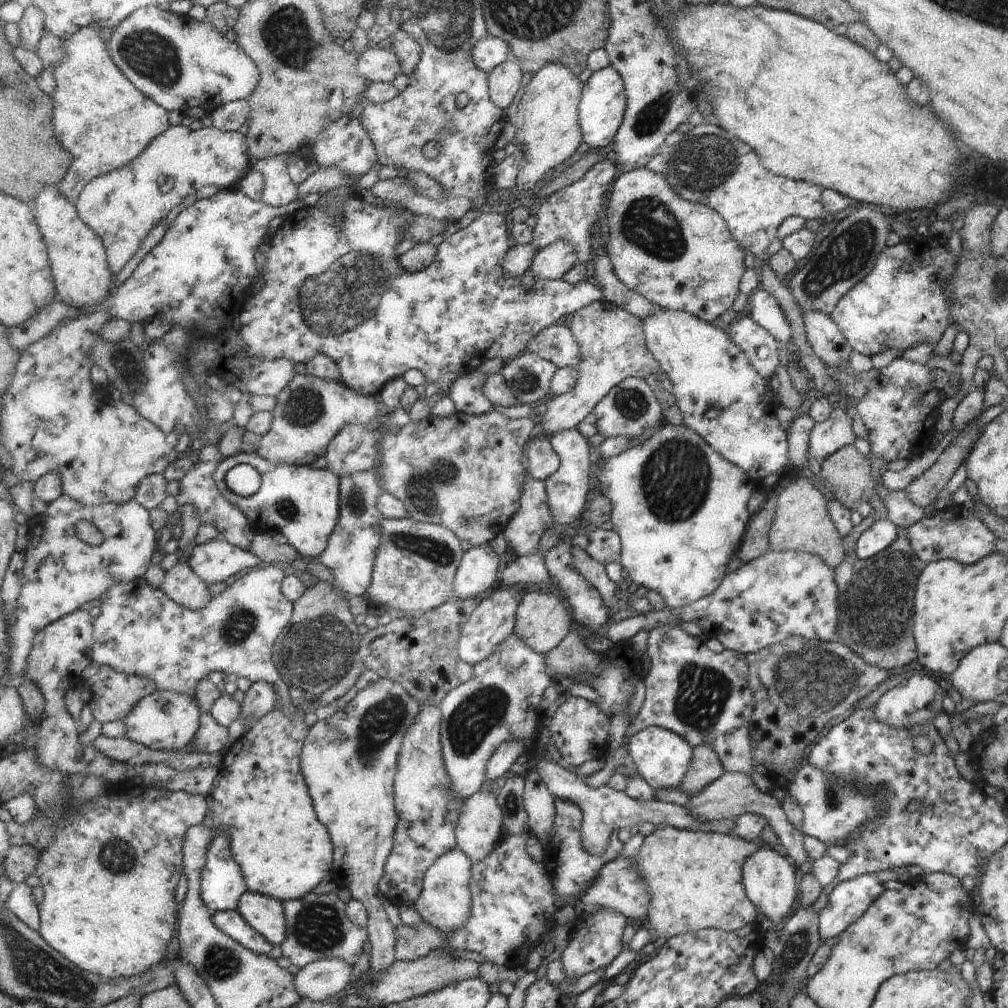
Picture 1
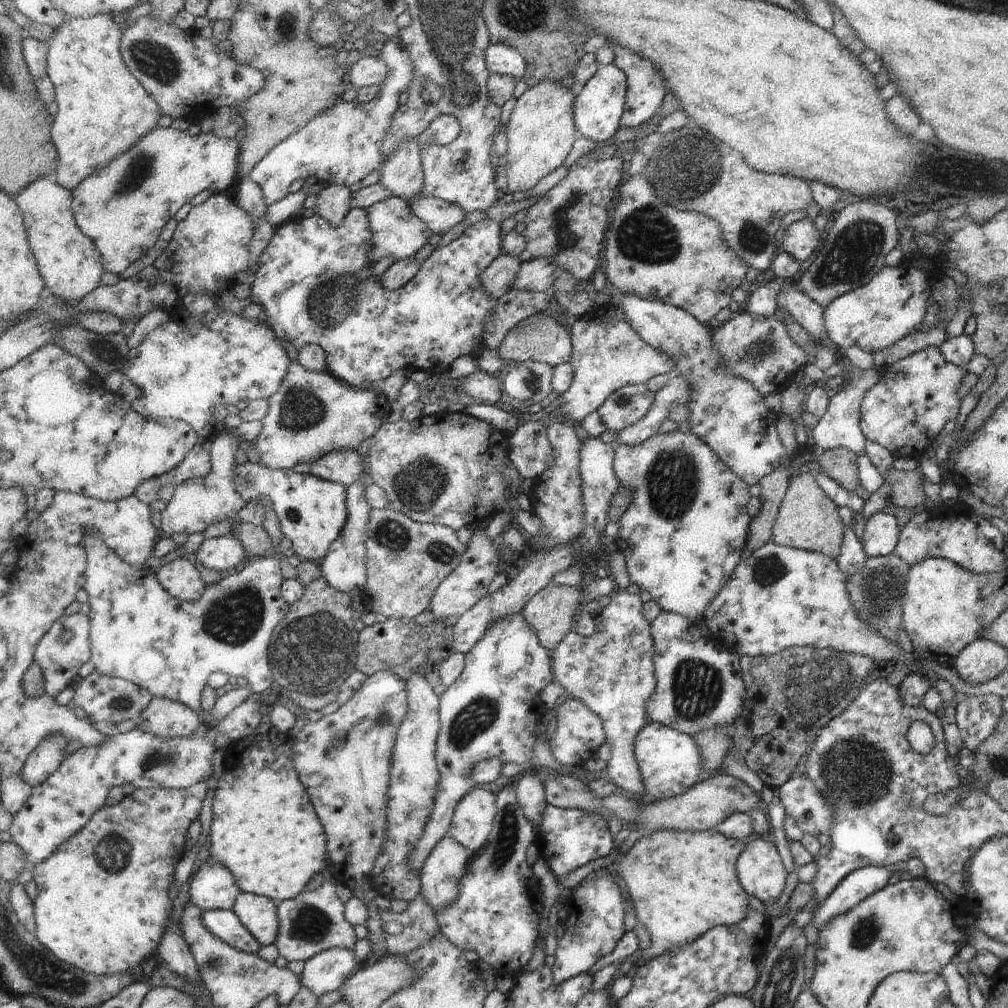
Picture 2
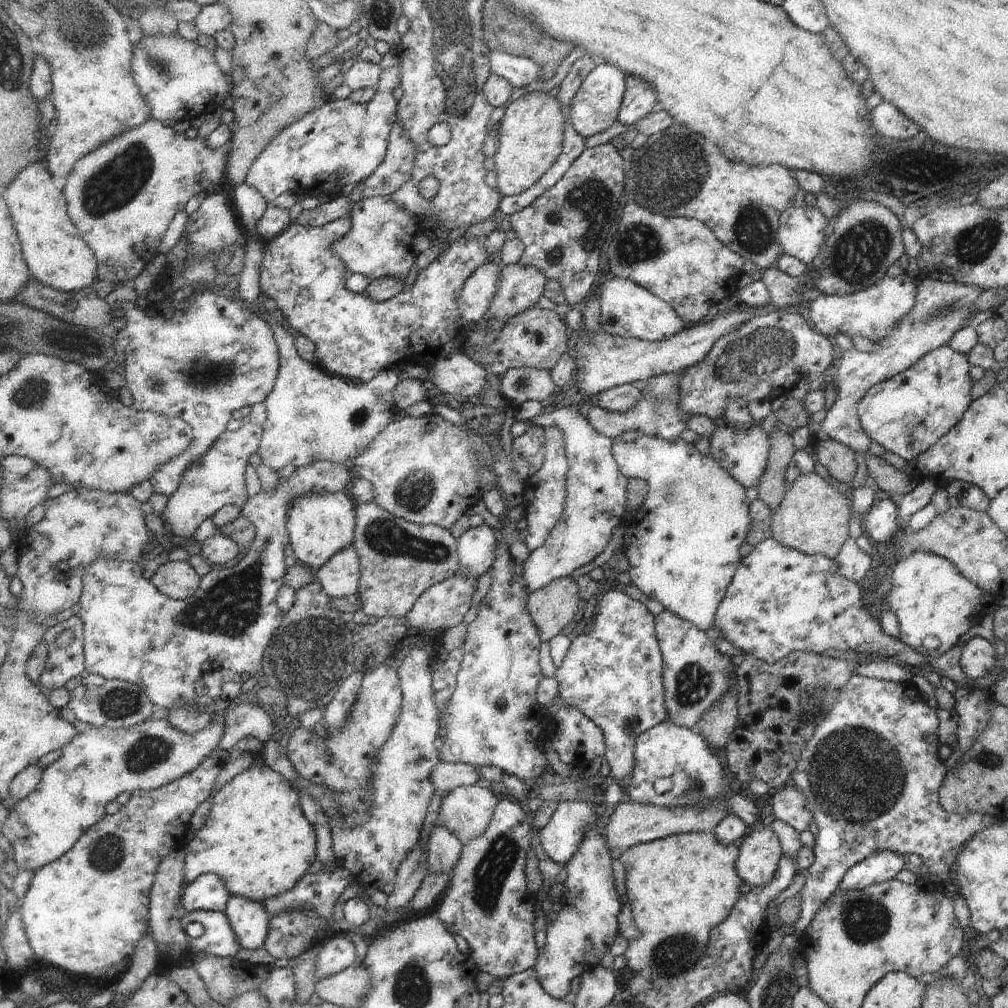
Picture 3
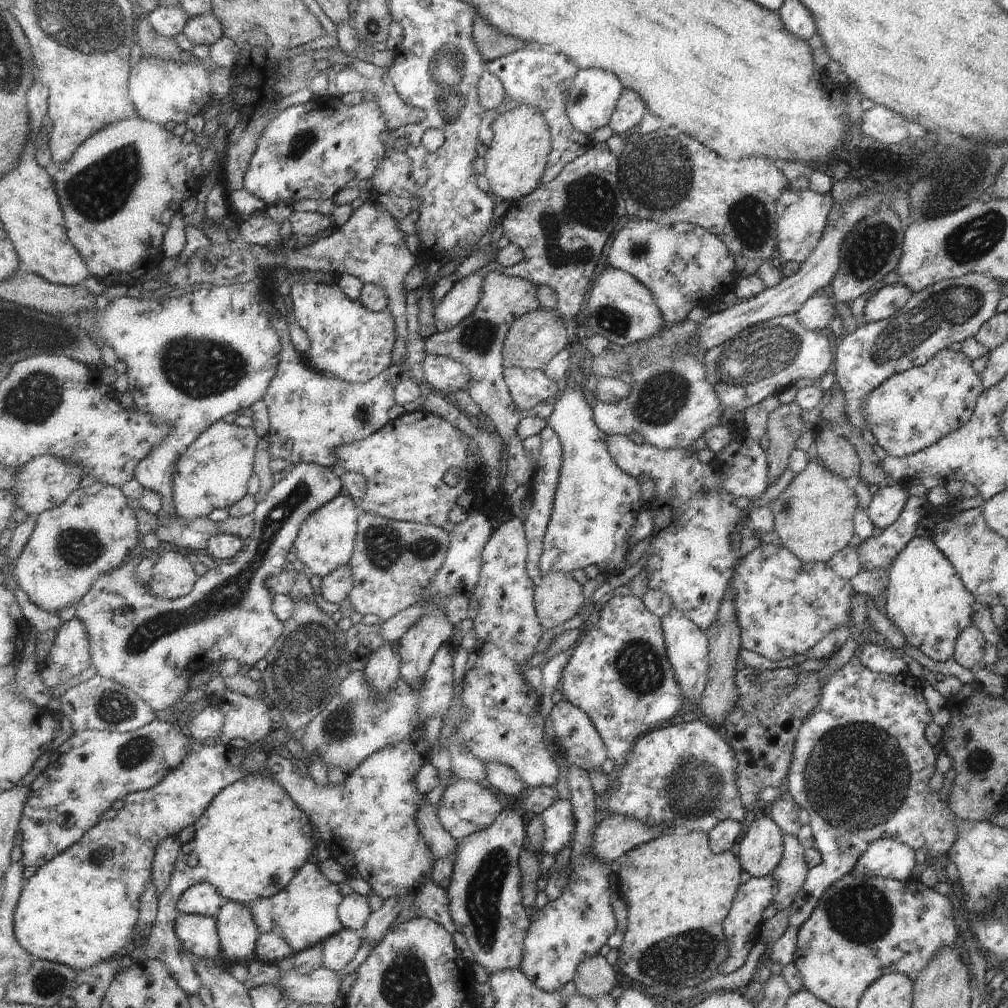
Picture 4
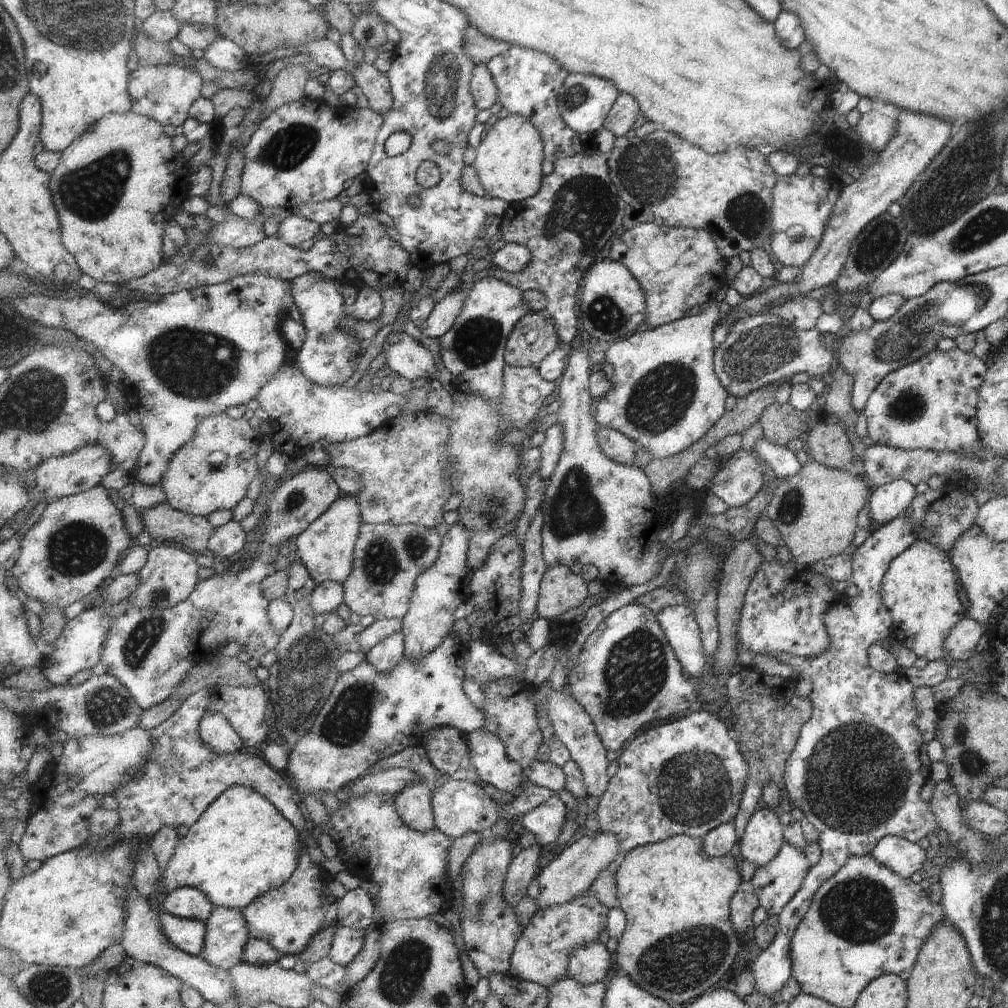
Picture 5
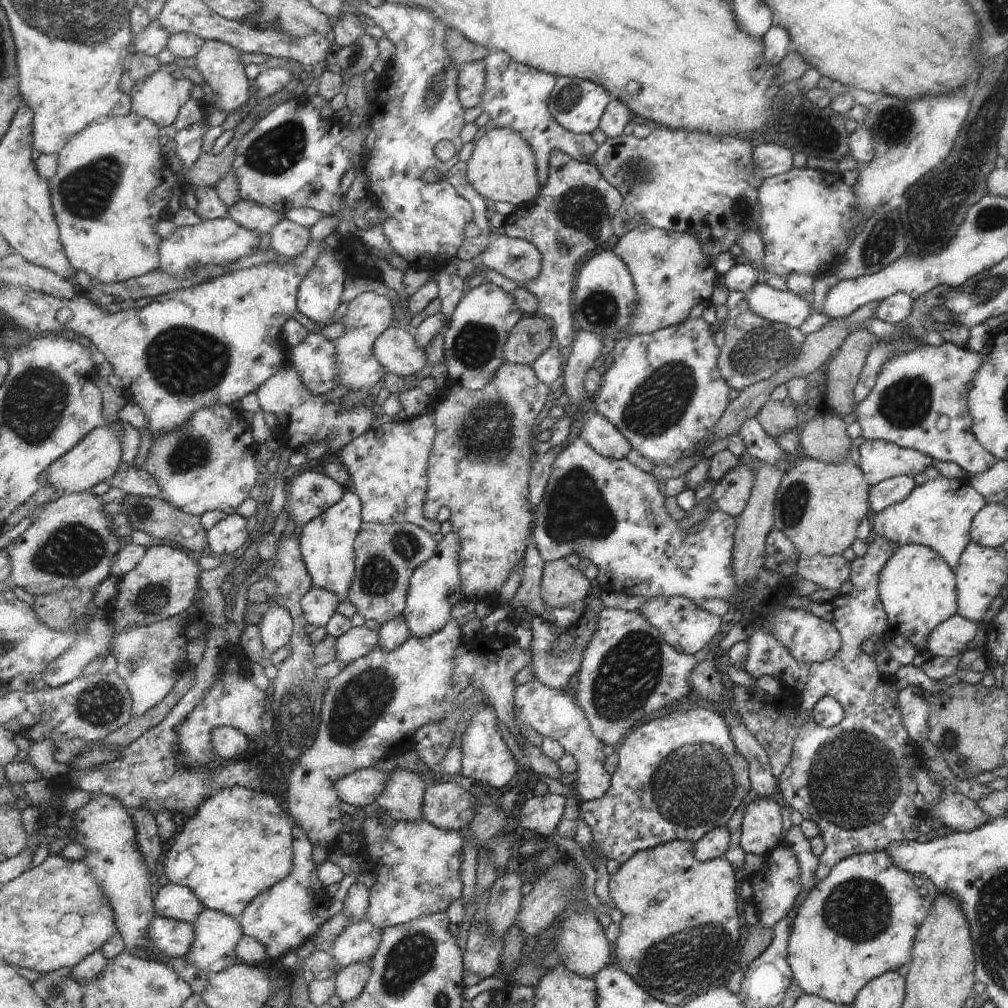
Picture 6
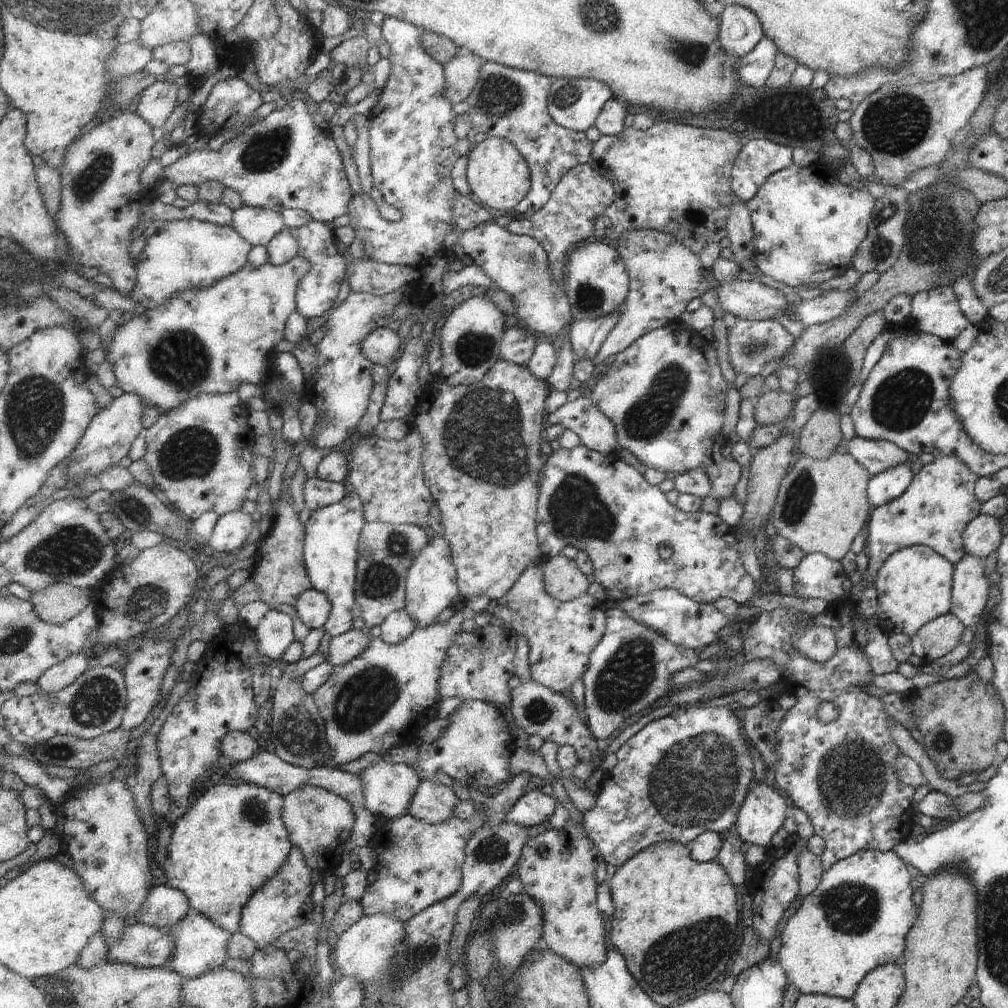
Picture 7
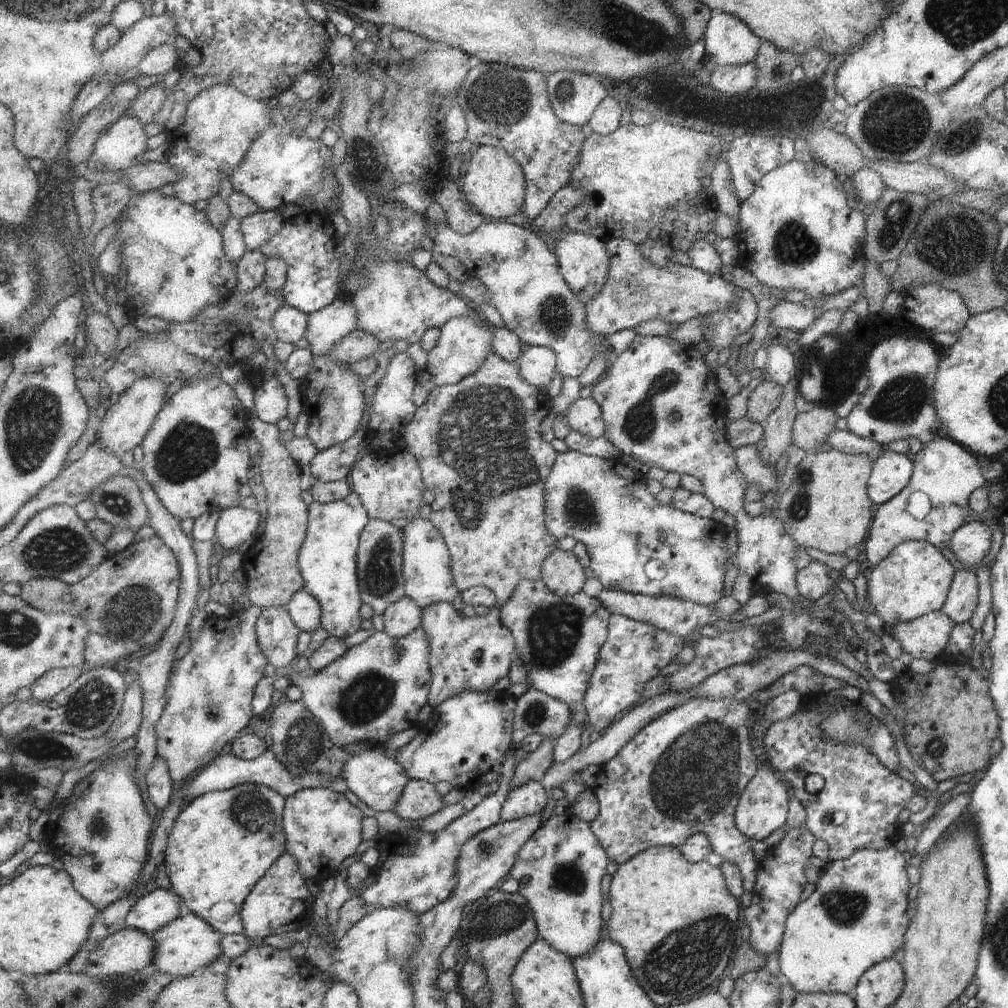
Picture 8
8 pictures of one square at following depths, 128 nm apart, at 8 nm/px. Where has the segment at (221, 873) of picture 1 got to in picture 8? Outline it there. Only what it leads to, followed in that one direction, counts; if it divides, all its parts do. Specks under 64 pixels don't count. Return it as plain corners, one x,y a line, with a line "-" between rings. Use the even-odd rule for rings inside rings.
156,888
144,893
126,919
126,926
143,933
157,933
179,919
183,900
172,889

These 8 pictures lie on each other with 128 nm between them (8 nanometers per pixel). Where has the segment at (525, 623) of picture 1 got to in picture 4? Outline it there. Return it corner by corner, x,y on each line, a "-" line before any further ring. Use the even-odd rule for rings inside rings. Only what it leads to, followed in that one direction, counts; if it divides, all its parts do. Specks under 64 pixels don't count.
566,572
546,574
535,588
536,611
543,630
571,620
585,604
583,585

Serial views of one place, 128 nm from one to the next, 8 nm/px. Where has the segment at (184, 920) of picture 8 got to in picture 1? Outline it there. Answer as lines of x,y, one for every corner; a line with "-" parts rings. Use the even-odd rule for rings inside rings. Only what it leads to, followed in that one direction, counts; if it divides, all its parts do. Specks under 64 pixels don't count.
248,891
240,899
236,911
273,946
283,945
288,934
283,902
268,895

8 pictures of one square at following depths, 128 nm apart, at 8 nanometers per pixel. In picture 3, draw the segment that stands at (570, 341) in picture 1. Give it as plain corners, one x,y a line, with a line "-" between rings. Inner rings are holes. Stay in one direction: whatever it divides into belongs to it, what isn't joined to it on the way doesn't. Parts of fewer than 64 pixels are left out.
534,306
509,319
501,336
493,344
477,350
467,350
465,353
489,373
496,375
504,375
511,369
525,366
552,371
561,356
569,350
570,331
563,316
553,310

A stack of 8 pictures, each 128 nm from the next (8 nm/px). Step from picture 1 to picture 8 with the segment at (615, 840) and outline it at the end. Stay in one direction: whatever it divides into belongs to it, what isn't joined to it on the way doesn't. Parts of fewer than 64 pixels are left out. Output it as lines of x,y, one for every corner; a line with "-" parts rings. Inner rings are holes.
525,782
508,793
502,808
502,820
509,822
541,814
547,804
548,791
542,782

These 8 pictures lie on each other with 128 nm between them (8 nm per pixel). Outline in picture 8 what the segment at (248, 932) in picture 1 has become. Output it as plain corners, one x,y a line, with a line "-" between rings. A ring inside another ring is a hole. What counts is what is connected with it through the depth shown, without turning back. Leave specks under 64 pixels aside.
127,927
109,936
94,952
81,950
60,972
87,974
97,978
129,977
152,970
155,951
155,942
147,933

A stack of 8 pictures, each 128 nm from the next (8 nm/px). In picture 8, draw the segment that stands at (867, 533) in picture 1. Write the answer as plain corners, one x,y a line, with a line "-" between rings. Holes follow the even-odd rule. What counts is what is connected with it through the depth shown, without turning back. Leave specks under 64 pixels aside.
885,449
879,458
872,461
871,472
865,490
874,507
891,500
909,482
912,474
912,463
903,454
896,454

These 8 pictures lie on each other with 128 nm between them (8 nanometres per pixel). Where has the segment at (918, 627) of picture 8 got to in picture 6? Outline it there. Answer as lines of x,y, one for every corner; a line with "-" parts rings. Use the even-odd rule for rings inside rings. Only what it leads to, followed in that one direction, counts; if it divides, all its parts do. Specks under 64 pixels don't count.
957,614
937,624
925,638
924,654
927,657
949,658
962,654
974,644
977,628
983,623
971,622

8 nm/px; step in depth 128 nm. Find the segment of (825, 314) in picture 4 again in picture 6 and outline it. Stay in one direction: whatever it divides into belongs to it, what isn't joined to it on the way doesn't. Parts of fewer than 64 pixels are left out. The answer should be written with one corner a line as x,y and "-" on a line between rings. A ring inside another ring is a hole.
757,282
745,294
745,304
751,314
757,314
769,322
781,323
798,329
805,318
809,318
812,308
797,294
778,291
777,288

